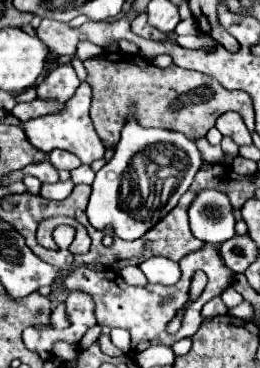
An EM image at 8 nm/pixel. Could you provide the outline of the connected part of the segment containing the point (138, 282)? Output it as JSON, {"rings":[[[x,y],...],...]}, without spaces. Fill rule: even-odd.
{"rings":[[[127,266],[127,268],[123,268],[119,274],[121,274],[121,278],[123,278],[127,284],[135,284],[135,286],[145,286],[145,284],[147,284],[147,280],[141,276],[141,270],[139,270],[137,266]]]}

